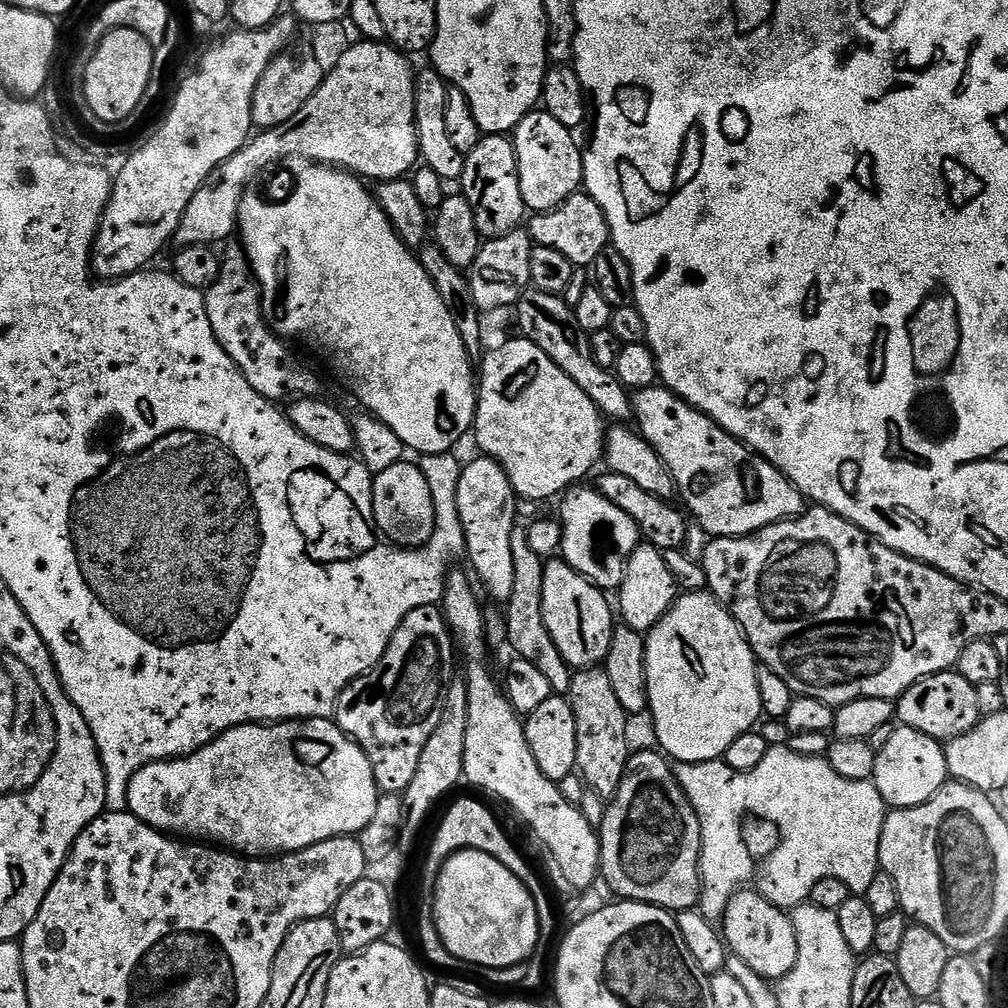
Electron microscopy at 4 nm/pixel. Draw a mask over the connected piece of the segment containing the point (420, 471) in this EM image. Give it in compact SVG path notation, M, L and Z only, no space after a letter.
M405 462L375 473L372 478L372 519L375 531L397 548L420 548L430 542L436 529L436 499L430 490L427 471L421 465L419 468L416 464Z

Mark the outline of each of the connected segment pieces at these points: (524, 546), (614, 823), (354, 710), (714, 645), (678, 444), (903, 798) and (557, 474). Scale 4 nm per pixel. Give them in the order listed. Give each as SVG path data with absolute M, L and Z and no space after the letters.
M517 526L514 530L510 538L510 551L514 554L514 590L510 590L510 598L503 613L507 647L512 647L519 659L533 664L548 679L553 693L566 694L570 690L573 669L569 668L562 654L558 654L558 646L554 646L554 638L550 638L550 630L546 630L546 622L542 618L545 557L534 554L527 527L524 526Z
M633 751L629 755L626 774L615 796L607 801L604 821L598 830L600 876L612 887L617 897L637 900L640 904L653 904L655 908L665 908L675 914L699 905L702 834L698 814L677 782L669 757L659 751L656 752Z
M439 607L416 608L394 630L386 654L369 672L342 690L334 722L370 758L376 787L384 794L403 794L414 782L418 758L438 718L454 669L454 637Z
M705 590L677 595L672 609L646 633L648 712L656 727L659 747L673 761L681 764L723 758L734 738L753 731L761 723L762 698L758 698L757 667L757 658L744 632L711 592Z
M653 386L633 391L631 401L635 412L635 427L644 441L656 451L658 458L662 458L666 470L670 470L672 481L676 483L678 496L684 499L683 507L705 529L709 537L749 536L752 532L777 524L779 520L800 516L805 512L805 496L792 487L791 482L766 457L756 455L747 444L734 439L707 414L690 406L681 396L676 396L666 387Z
M897 727L890 734L890 742L876 754L872 780L889 809L922 806L922 802L934 798L934 794L949 783L944 744L918 730Z
M517 338L518 340L505 339L503 342L497 343L491 350L485 351L482 356L484 365L478 368L478 395L476 397L476 418L474 421L474 437L476 436L476 444L480 447L479 451L496 460L502 466L502 470L506 470L506 478L510 478L512 489L516 491L517 497L528 500L548 500L551 496L559 497L568 491L569 488L579 485L580 480L592 467L597 463L601 463L604 455L604 438L606 435L606 424L602 419L599 409L596 408L594 402L579 389L574 379L570 378L546 354L542 352L534 344L534 342L525 338Z

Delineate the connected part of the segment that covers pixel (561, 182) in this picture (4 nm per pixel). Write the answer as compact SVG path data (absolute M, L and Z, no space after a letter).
M533 110L518 122L511 137L518 158L518 182L522 186L525 209L533 213L557 208L566 198L581 191L584 183L584 154L576 145L573 129L562 126L549 112Z

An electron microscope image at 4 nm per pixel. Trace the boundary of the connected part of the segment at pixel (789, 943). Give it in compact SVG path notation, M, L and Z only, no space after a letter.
M741 890L730 898L724 911L722 935L731 955L742 958L742 962L746 962L746 966L763 980L777 982L794 970L798 938L794 934L791 915L783 908L775 908L755 890Z

